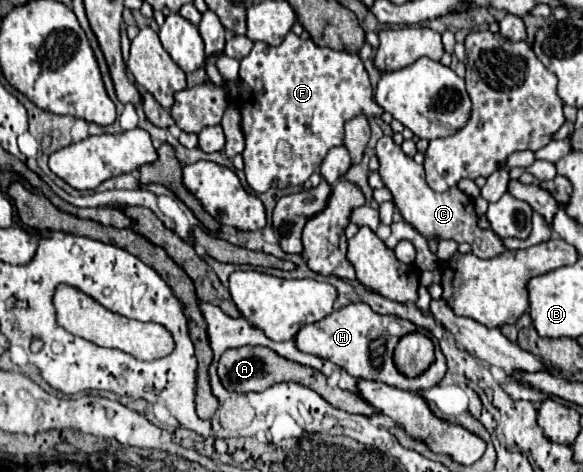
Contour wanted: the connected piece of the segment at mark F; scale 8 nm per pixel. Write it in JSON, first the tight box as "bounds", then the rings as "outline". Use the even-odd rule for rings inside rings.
{"bounds":[240,32,384,192],"outline":[[[290,32],[280,46],[254,42],[254,48],[246,60],[240,60],[240,84],[242,132],[246,140],[246,148],[242,152],[244,174],[254,192],[302,186],[318,170],[328,150],[344,144],[344,124],[348,120],[360,114],[370,118],[384,112],[372,96],[372,84],[358,54],[320,48],[310,38],[302,40],[294,32]]]}

